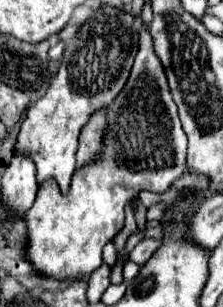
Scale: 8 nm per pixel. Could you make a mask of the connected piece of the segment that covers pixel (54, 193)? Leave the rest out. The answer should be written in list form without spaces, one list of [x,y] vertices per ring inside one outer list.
[[[141,28],[139,32],[139,52],[135,56],[135,64],[131,70],[131,76],[119,94],[117,100],[113,100],[109,110],[109,126],[105,134],[105,150],[99,154],[97,162],[81,168],[75,172],[71,180],[71,188],[67,194],[61,194],[54,180],[47,180],[38,189],[35,204],[25,214],[27,224],[27,260],[35,268],[39,276],[55,278],[55,280],[81,280],[89,276],[93,270],[97,270],[101,260],[103,246],[113,240],[113,236],[123,228],[123,208],[131,198],[137,198],[141,190],[153,190],[157,194],[163,194],[163,190],[169,190],[169,186],[181,178],[185,172],[185,150],[187,150],[187,138],[181,128],[181,120],[177,114],[177,106],[169,94],[167,78],[163,72],[161,62],[157,60],[153,52],[151,34],[147,28]]]

